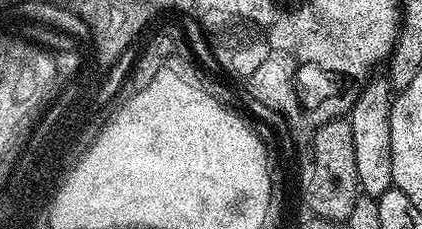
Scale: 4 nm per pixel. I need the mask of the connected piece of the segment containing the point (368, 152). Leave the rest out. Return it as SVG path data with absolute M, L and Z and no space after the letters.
M369 79L347 117L350 130L354 134L354 163L358 170L359 191L373 198L379 198L386 194L386 190L394 187L393 163L390 162L390 110L393 99L394 89L387 79Z

